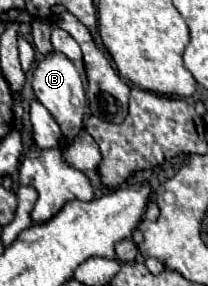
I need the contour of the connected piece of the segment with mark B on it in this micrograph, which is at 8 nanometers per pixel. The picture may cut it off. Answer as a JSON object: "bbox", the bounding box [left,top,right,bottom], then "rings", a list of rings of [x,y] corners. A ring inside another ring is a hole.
{"bbox":[32,52,86,138],"rings":[[[48,52],[44,56],[42,62],[38,62],[32,70],[32,88],[36,98],[52,112],[52,116],[56,118],[58,126],[62,128],[62,134],[66,138],[74,138],[78,136],[78,132],[82,130],[82,118],[86,112],[86,94],[84,94],[84,84],[82,78],[76,70],[76,66],[72,64],[72,60],[68,60],[62,52]]]}

